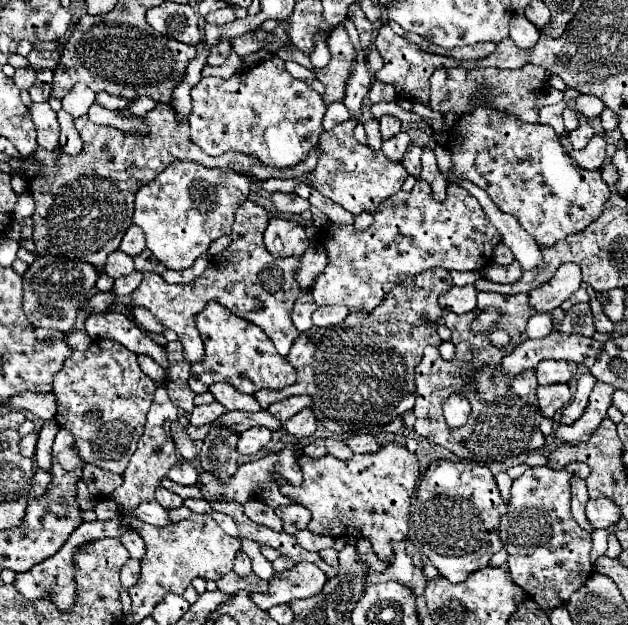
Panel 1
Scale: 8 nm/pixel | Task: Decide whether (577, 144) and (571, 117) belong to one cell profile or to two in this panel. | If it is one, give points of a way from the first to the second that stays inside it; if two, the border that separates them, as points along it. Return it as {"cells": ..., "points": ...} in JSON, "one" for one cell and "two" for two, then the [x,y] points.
{"cells":"two","points":[[567,136],[570,132],[573,132],[574,130],[576,130],[576,128],[578,128],[582,120]]}

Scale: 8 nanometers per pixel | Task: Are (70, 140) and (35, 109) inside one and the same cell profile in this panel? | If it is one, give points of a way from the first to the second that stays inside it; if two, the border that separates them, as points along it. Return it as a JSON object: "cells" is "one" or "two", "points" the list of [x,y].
{"cells":"two","points":[[58,113],[58,122],[60,123],[61,128],[59,147]]}

